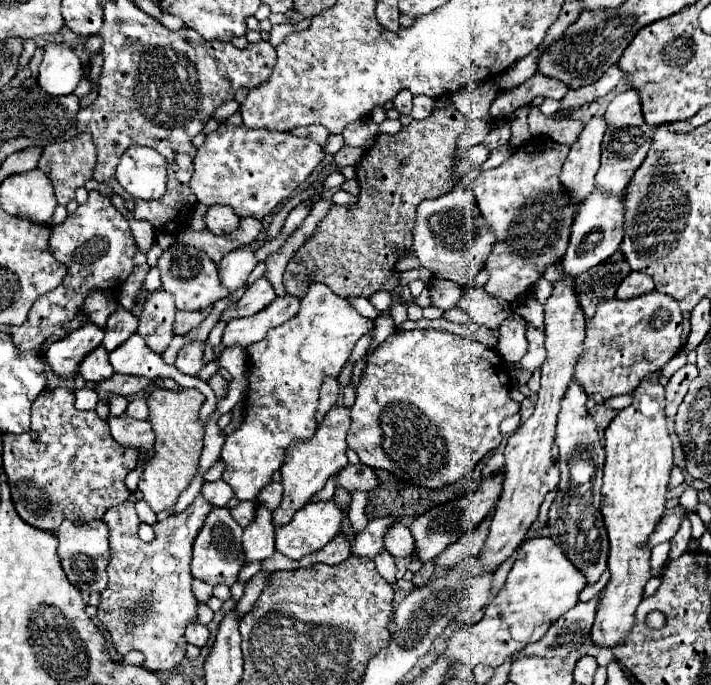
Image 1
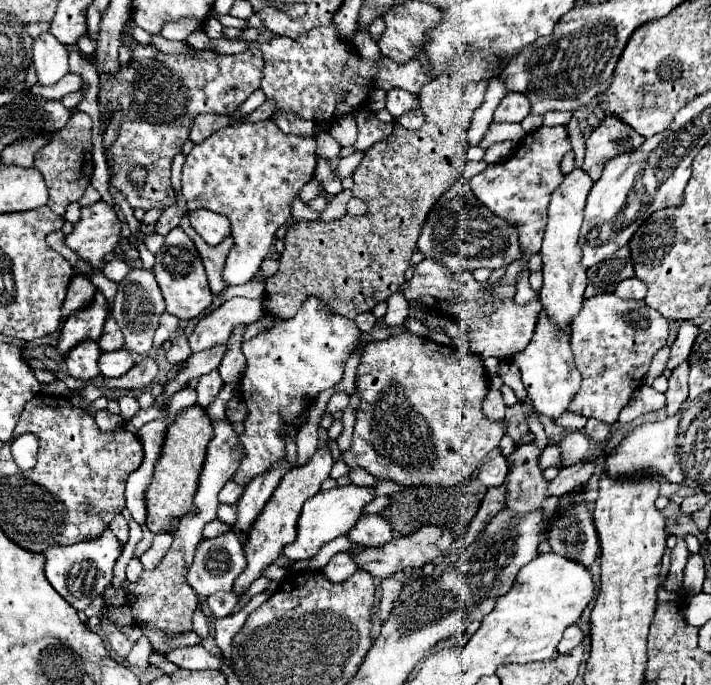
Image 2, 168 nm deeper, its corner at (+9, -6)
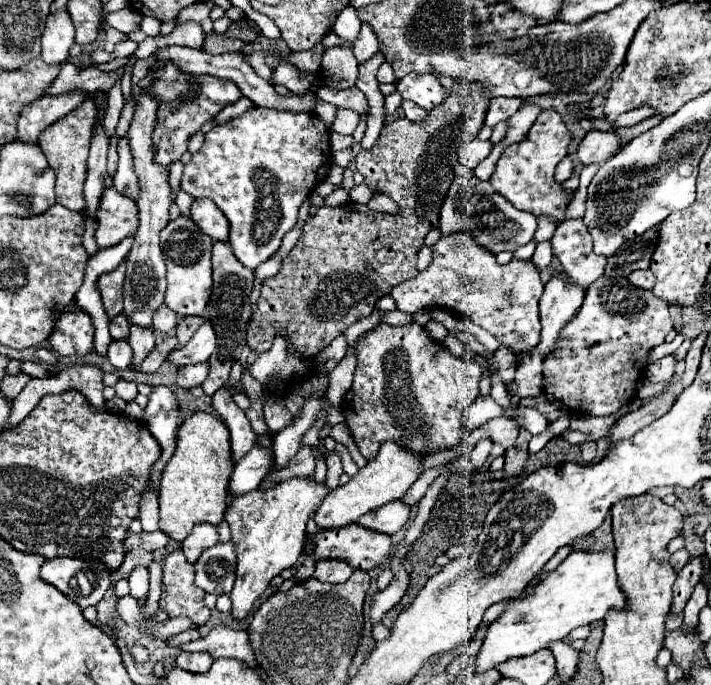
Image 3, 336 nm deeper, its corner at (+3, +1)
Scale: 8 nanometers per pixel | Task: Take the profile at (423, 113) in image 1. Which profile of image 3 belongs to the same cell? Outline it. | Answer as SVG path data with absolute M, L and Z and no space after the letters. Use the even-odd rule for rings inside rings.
M404 101L402 109L406 113L406 119L410 119L410 121L422 121L422 119L426 119L426 113L428 113L426 109L422 109L422 107L418 107L416 103L410 103L410 101Z

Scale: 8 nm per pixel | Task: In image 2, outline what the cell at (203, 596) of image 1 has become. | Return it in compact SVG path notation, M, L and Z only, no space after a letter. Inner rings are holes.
M196 608L196 620L194 620L194 632L200 634L200 638L206 638L208 632L210 632L210 626L208 626L208 618L204 616L202 608Z

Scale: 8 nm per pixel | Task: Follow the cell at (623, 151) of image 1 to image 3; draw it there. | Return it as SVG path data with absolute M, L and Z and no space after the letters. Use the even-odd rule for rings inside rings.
M592 129L590 133L586 133L586 137L582 139L580 147L578 147L578 159L582 161L582 165L592 165L592 163L606 163L616 151L620 149L620 139L614 133L606 133L606 131L596 131Z

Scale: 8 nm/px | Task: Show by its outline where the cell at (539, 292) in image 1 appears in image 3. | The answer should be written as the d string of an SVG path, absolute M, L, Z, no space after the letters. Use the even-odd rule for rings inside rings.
M550 241L538 243L538 245L536 245L536 251L534 251L534 255L532 255L532 263L534 263L538 269L544 269L544 267L550 265L550 259L552 259Z

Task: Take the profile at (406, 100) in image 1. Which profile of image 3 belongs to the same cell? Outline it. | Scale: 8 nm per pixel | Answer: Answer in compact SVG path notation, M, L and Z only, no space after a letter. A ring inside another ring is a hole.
M406 75L396 83L404 99L414 101L422 109L432 109L446 99L446 91L434 75Z

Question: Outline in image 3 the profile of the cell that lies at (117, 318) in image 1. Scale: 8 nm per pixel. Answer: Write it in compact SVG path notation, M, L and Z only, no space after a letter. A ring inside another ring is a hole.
M118 315L110 321L110 335L112 335L112 339L128 339L130 325L126 321L126 315Z

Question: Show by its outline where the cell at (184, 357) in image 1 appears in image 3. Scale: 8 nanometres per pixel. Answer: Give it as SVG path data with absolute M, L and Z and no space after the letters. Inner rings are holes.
M202 315L182 317L182 319L178 321L178 327L176 327L176 331L178 331L178 347L184 347L184 345L190 341L190 337L196 333L196 329L198 329L204 321L206 321L206 319L204 319Z

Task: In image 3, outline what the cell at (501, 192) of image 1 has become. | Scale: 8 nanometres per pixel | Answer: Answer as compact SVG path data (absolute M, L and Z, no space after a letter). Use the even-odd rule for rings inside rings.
M554 109L542 111L536 123L532 125L530 133L526 135L526 139L504 149L502 157L498 159L496 171L490 179L492 187L500 195L504 195L514 207L530 211L536 217L540 215L554 217L556 223L560 223L568 207L568 195L554 181L554 169L566 157L568 143L570 143L570 131L566 129L562 117Z

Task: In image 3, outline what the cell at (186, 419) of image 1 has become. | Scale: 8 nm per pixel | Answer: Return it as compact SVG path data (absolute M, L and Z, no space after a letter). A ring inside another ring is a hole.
M198 411L192 417L188 417L178 431L176 451L172 459L168 461L166 469L162 471L162 479L160 479L160 531L164 531L174 541L182 543L190 535L192 527L198 523L220 525L224 517L224 509L226 509L226 497L230 495L228 481L230 481L232 471L234 471L234 461L230 459L228 427L210 413Z

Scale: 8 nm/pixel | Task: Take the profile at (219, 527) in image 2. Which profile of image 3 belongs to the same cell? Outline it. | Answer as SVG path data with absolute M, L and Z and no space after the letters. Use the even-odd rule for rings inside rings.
M210 523L196 525L186 541L182 541L182 553L186 555L188 563L196 563L204 549L218 543L218 531Z

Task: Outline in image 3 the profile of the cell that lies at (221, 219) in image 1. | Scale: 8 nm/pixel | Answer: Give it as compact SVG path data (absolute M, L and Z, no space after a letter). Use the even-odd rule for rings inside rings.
M194 199L192 211L190 211L192 221L214 241L226 241L228 239L228 219L218 211L218 207L210 199Z

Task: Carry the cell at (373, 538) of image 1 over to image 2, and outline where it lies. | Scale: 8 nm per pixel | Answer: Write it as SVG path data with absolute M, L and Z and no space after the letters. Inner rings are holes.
M338 552L336 556L332 556L332 560L326 564L326 568L322 568L324 576L330 582L344 582L356 570L358 570L358 566L350 552Z

